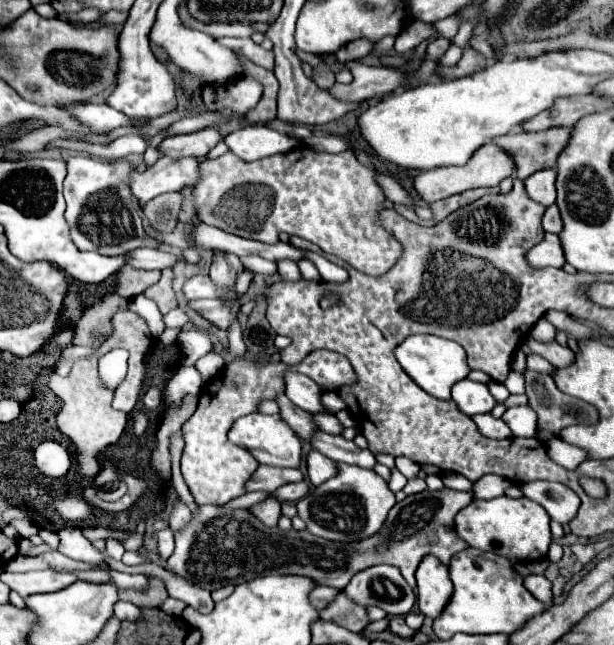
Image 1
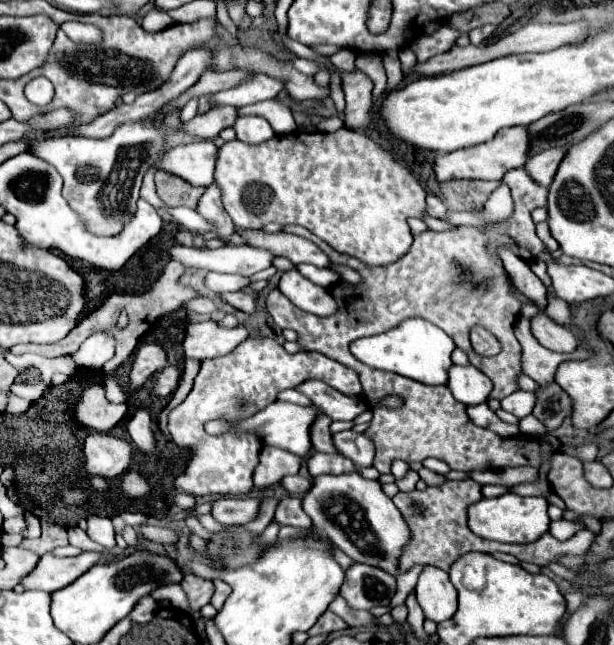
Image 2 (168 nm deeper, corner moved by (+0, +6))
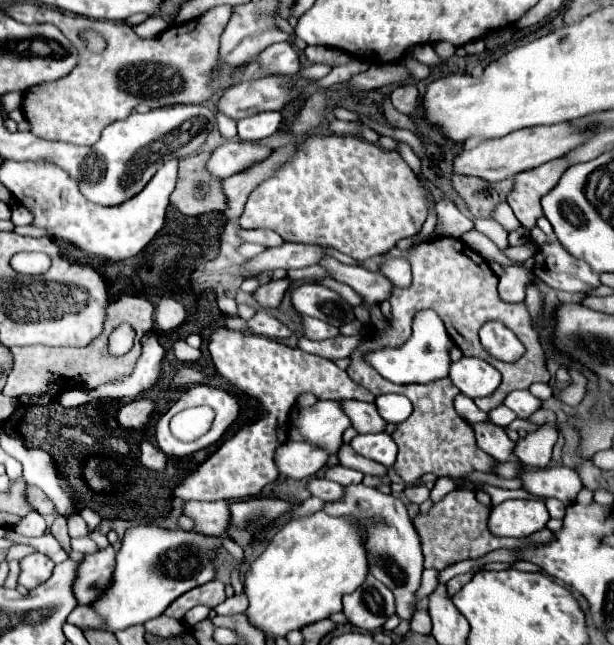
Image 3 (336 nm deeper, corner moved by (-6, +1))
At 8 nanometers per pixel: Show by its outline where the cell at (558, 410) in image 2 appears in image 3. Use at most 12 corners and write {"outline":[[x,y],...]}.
{"outline":[[537,410],[529,422],[541,426],[545,422],[555,422],[555,414],[551,410]]}

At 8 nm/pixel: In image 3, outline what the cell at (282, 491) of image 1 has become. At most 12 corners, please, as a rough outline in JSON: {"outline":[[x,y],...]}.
{"outline":[[311,478],[309,492],[325,502],[343,498],[343,486]]}

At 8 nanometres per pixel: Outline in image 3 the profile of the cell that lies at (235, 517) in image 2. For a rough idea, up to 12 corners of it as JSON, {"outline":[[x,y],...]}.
{"outline":[[225,500],[185,502],[183,516],[209,536],[227,532]]}

